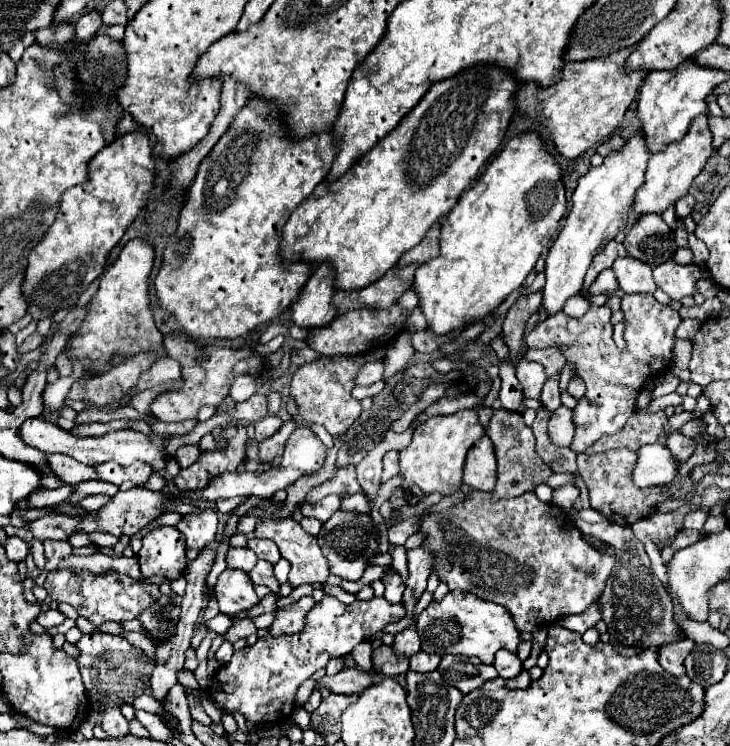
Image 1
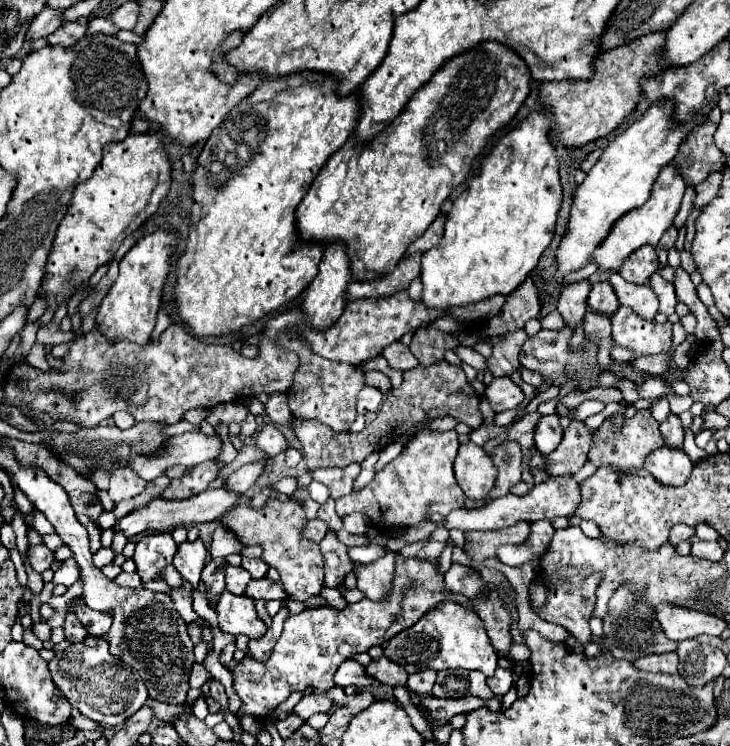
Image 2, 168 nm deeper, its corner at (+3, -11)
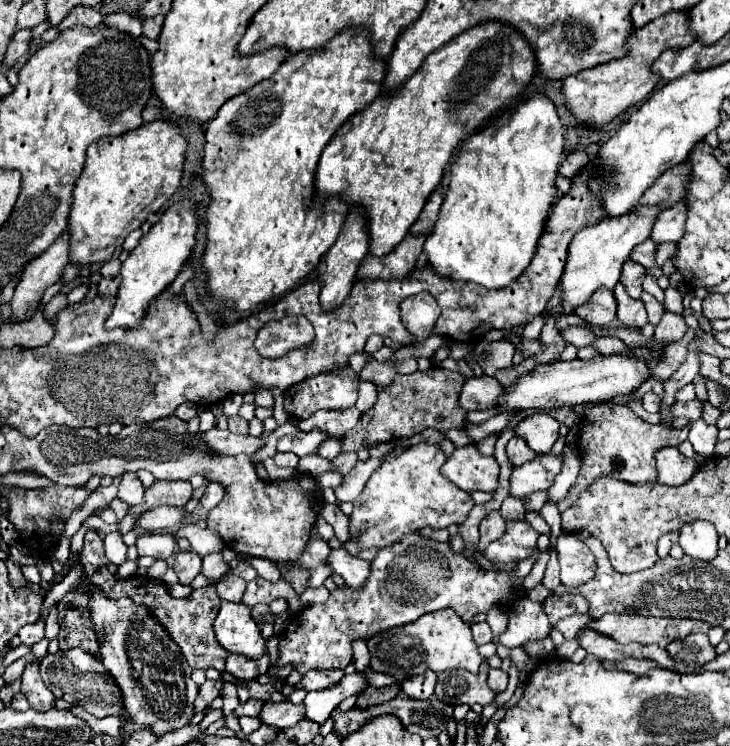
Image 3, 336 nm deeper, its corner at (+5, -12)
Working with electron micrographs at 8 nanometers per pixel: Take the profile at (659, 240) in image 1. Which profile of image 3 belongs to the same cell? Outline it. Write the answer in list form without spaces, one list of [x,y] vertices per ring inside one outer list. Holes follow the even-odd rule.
[[[627,260],[623,264],[623,272],[621,272],[621,284],[625,286],[627,294],[631,298],[641,298],[641,284],[643,284],[643,278],[645,278],[645,268],[641,264],[635,264],[633,260]]]

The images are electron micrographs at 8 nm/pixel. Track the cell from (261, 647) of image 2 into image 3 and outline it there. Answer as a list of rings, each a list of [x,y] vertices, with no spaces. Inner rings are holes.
[[[269,654],[261,656],[259,660],[247,660],[245,656],[229,656],[227,666],[225,666],[225,670],[231,676],[235,676],[237,680],[243,680],[243,682],[257,680],[257,676],[267,672],[267,668],[269,668]]]

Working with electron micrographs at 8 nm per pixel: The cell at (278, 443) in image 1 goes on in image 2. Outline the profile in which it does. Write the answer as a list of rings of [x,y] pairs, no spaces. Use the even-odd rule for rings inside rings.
[[[259,459],[259,461],[251,461],[251,463],[243,465],[241,469],[237,469],[235,473],[229,475],[227,489],[231,489],[231,491],[247,491],[259,479],[259,475],[265,471],[267,463],[269,463],[269,459]]]

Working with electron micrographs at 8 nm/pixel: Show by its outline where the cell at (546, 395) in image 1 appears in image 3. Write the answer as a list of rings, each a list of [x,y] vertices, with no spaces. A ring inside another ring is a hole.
[[[515,436],[515,438],[511,438],[509,444],[507,444],[507,456],[509,456],[509,462],[511,462],[513,466],[521,466],[521,464],[533,460],[533,458],[535,458],[535,452],[527,448],[525,440],[519,440],[519,438]]]

